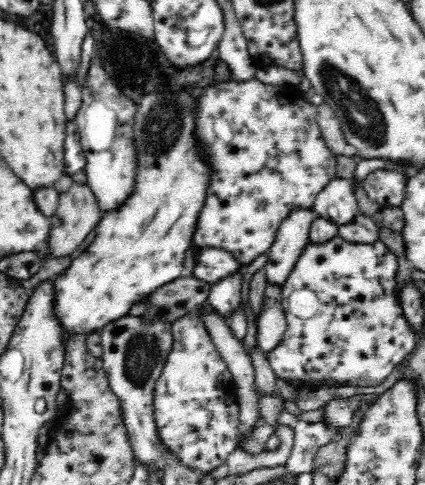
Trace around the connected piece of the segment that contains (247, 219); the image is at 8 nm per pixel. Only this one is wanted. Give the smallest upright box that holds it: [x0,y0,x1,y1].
[192,79,335,265]

